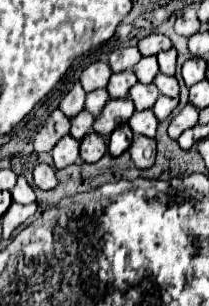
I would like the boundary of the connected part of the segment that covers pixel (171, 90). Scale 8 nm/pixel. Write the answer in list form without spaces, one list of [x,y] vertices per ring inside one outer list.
[[[157,74],[153,84],[159,88],[159,92],[163,96],[169,96],[169,98],[177,98],[179,96],[179,84],[177,84],[177,78],[175,76],[167,76],[167,74]]]

